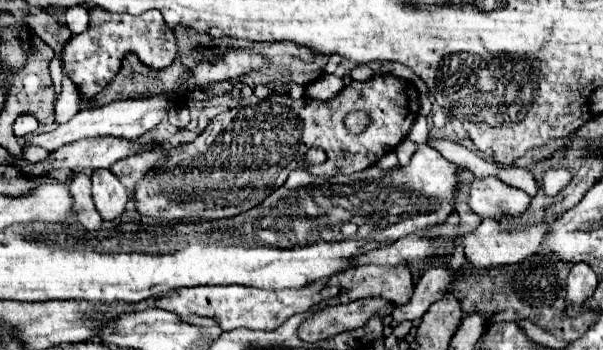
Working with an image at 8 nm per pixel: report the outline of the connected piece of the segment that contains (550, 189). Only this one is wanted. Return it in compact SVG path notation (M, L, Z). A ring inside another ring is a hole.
M564 166L548 168L546 172L540 174L540 184L542 184L546 196L558 194L562 188L570 184L570 180L572 180L572 172L568 168L564 168Z

